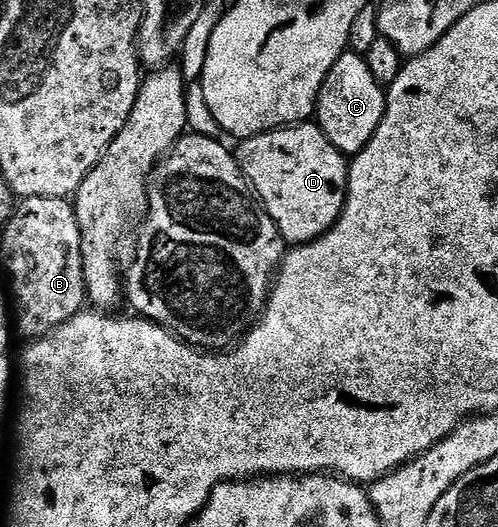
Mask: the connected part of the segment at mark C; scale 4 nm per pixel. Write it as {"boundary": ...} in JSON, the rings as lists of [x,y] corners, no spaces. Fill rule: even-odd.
{"boundary":[[[347,50],[334,63],[318,95],[316,123],[343,156],[353,158],[372,142],[372,134],[376,134],[376,126],[384,118],[386,93],[384,85],[376,82],[372,70],[368,70],[365,55]]]}

